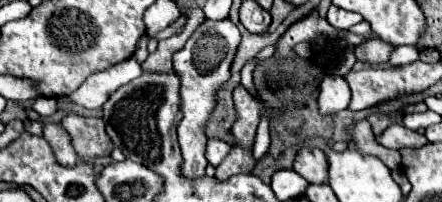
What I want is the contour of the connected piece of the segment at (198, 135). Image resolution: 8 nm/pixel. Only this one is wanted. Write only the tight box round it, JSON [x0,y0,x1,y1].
[173,17,241,177]

